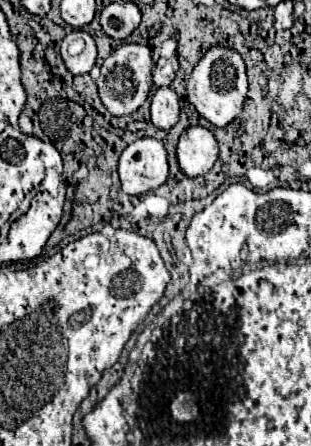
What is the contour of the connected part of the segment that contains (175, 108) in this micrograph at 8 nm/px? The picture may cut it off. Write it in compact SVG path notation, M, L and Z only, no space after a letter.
M159 88L151 100L151 122L169 130L179 120L179 96L171 88Z

